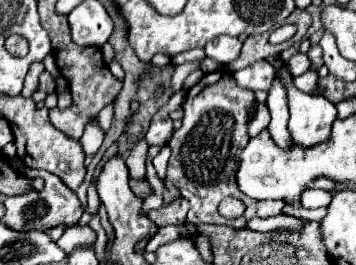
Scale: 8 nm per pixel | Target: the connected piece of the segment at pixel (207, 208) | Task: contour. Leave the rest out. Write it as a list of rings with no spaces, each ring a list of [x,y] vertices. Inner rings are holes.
[[[212,72],[204,74],[202,80],[186,92],[182,104],[184,118],[182,126],[174,130],[168,146],[172,148],[166,184],[174,184],[180,194],[190,202],[188,222],[192,224],[226,224],[232,228],[244,228],[246,222],[254,216],[268,218],[278,216],[284,208],[284,202],[274,200],[252,200],[240,194],[236,186],[236,166],[240,152],[248,144],[248,118],[254,108],[254,92],[240,88],[232,74]],[[232,196],[244,202],[246,210],[240,218],[228,220],[218,214],[218,204],[222,198]]]

